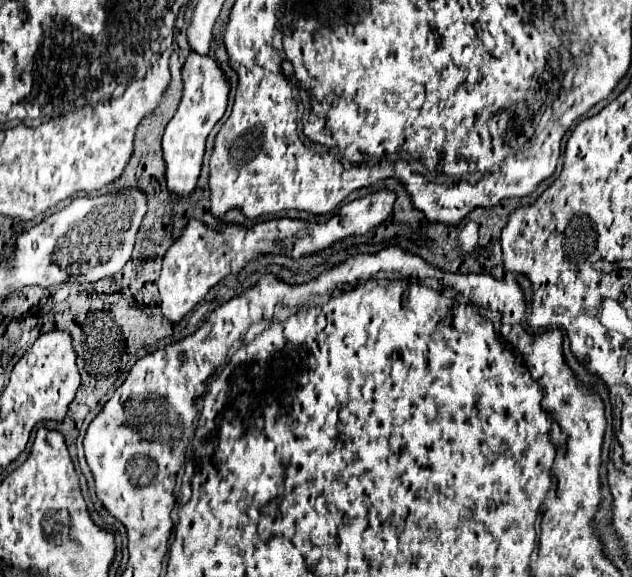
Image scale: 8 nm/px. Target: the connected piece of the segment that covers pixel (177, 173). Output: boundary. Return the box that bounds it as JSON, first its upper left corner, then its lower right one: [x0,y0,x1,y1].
[163,53,229,199]

